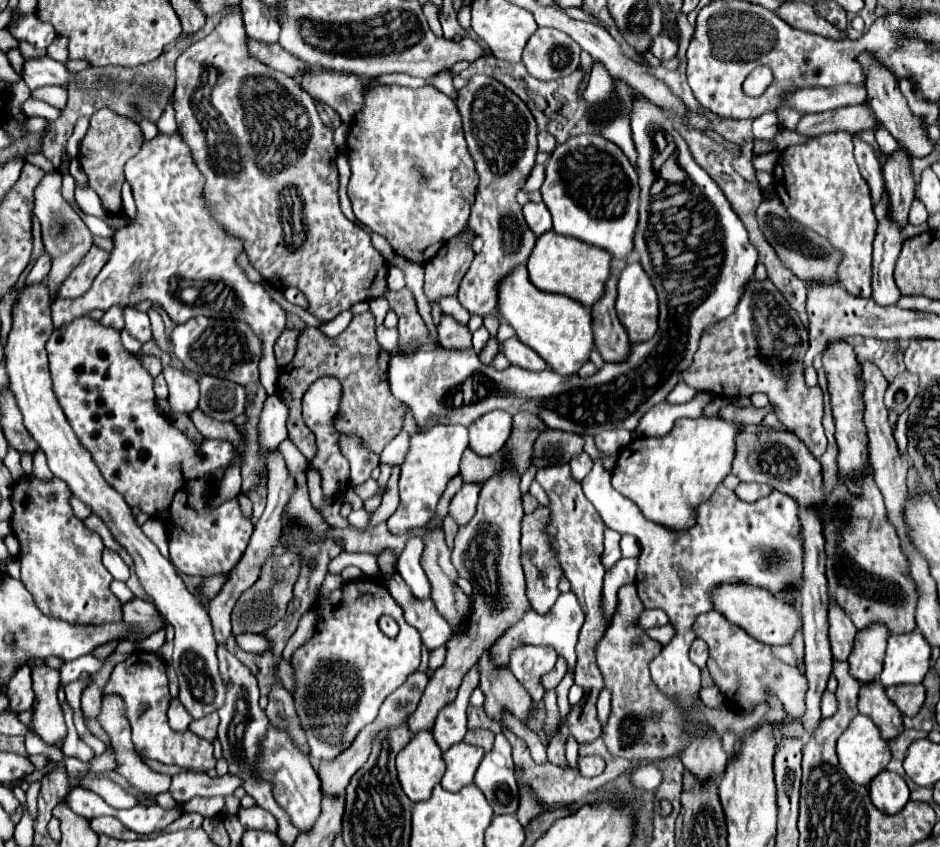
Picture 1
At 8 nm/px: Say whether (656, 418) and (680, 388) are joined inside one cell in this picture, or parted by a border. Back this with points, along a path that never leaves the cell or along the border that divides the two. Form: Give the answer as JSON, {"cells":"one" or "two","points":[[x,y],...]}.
{"cells":"two","points":[[666,402],[672,404],[688,403],[698,395],[698,392]]}

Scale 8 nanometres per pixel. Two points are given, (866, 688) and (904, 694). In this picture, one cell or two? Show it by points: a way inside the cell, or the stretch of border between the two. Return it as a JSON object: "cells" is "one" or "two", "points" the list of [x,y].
{"cells":"two","points":[[886,688],[887,697],[889,697],[889,699],[893,701],[895,705],[897,705],[897,707],[901,710],[901,713],[904,716]]}

